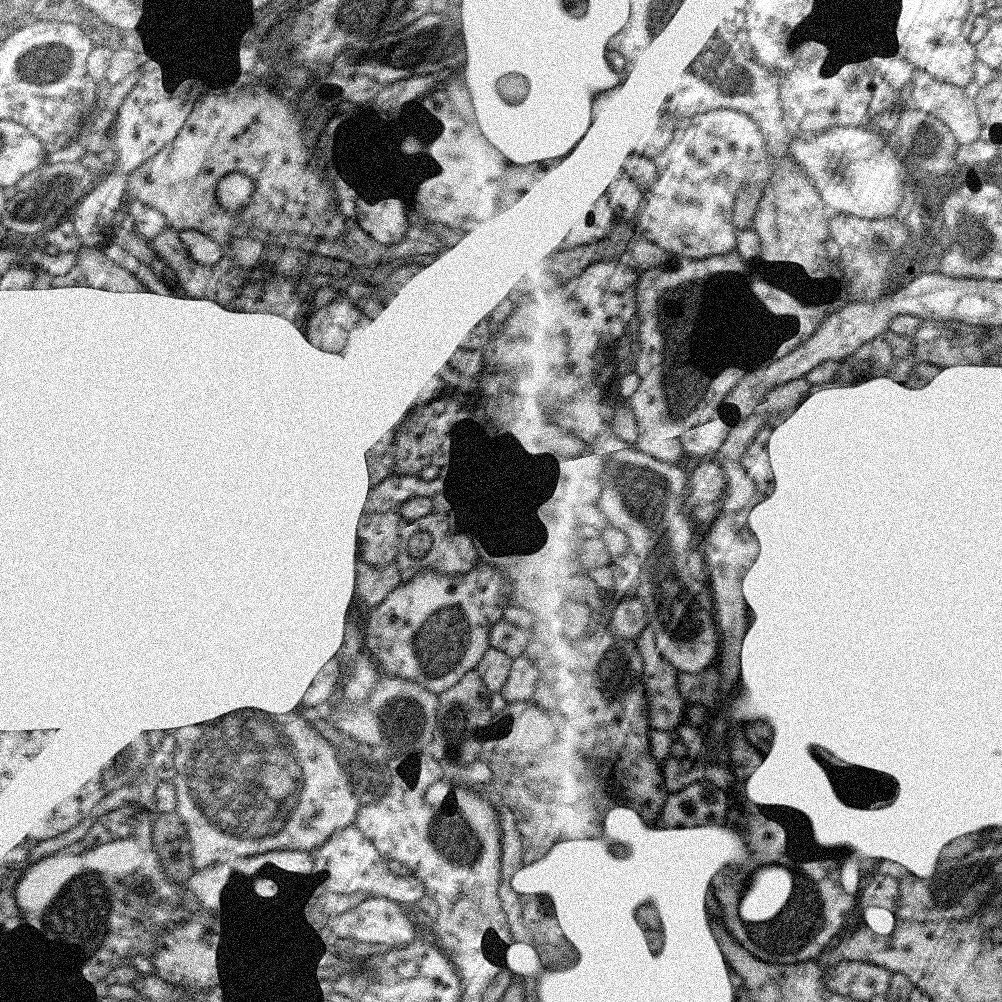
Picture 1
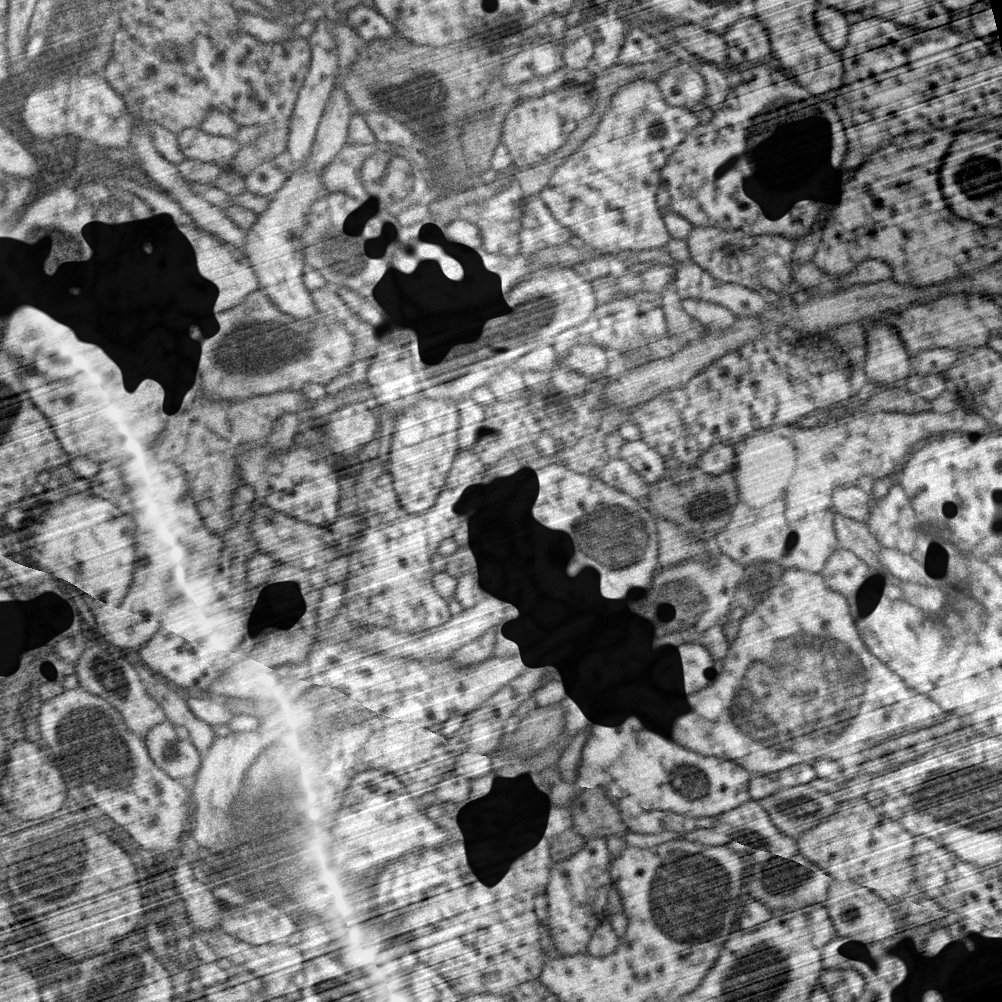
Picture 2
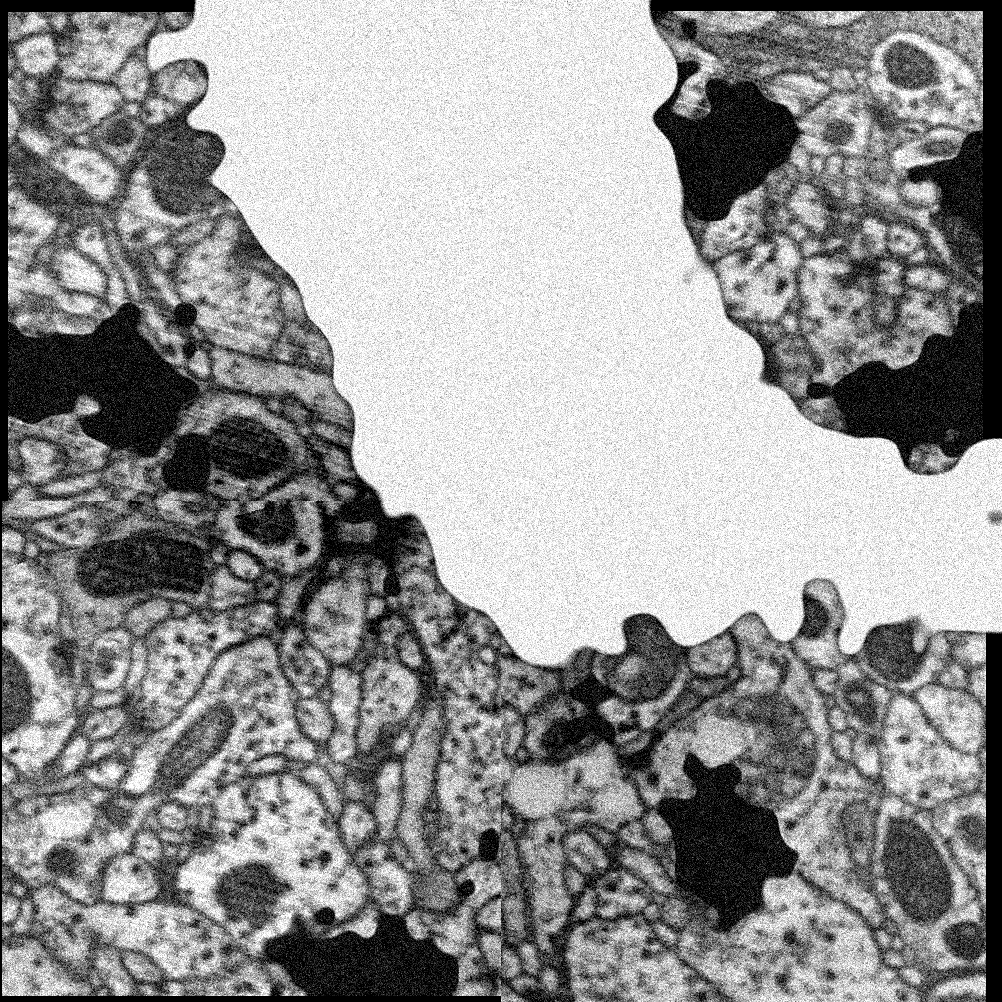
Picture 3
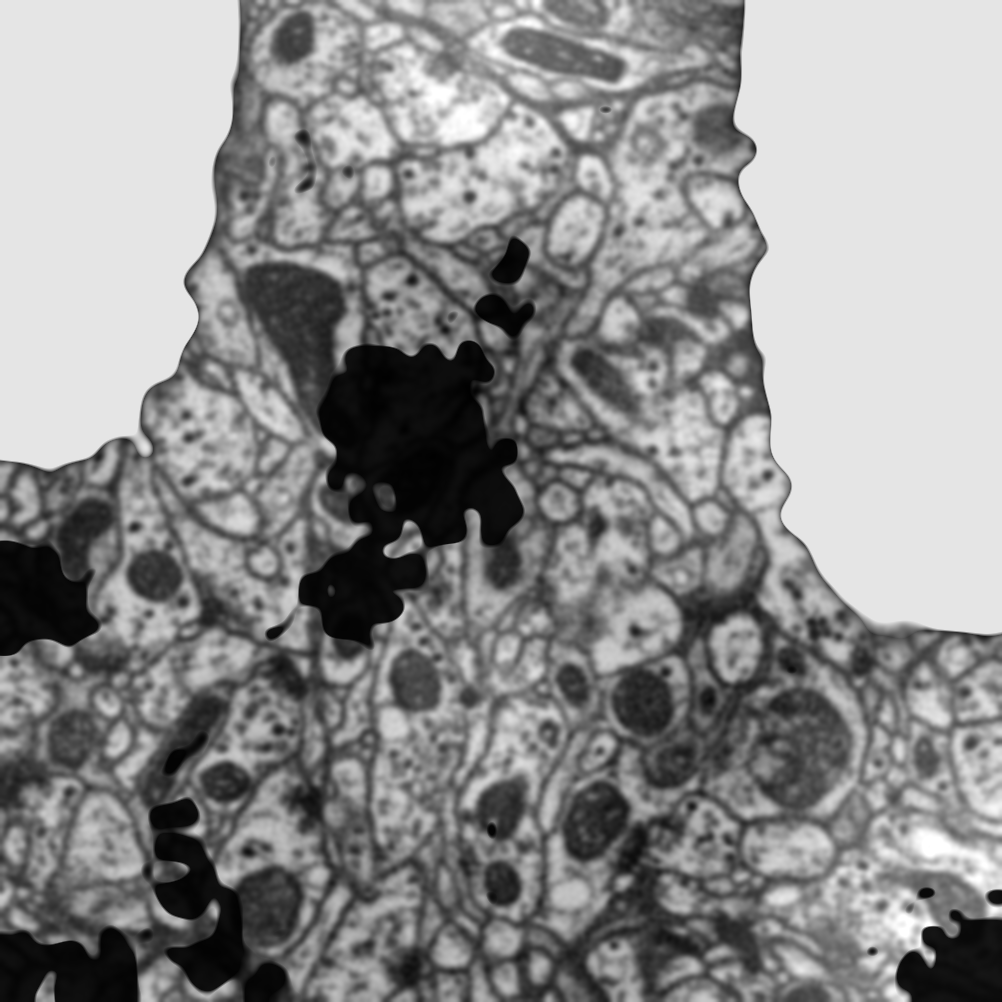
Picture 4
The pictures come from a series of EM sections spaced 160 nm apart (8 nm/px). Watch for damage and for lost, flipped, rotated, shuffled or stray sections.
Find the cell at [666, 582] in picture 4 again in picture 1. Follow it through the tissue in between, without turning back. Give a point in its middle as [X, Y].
[375, 585]

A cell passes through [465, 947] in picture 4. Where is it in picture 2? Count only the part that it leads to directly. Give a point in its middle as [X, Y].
[888, 360]

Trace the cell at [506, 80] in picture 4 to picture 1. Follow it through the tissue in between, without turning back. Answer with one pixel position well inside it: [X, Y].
[395, 96]

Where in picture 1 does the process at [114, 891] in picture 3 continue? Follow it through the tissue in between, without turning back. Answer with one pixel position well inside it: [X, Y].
[879, 900]

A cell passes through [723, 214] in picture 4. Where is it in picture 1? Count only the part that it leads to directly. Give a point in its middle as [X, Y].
[236, 192]

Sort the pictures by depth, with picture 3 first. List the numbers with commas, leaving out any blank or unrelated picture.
3, 2, 1, 4

